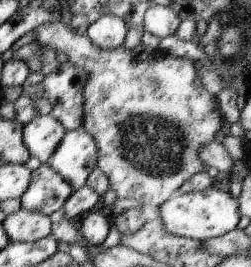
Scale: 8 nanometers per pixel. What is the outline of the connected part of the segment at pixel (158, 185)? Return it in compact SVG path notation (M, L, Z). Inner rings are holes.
M52 21L53 27L48 25L41 27L34 27L34 34L36 41L46 45L50 48L57 49L61 48L66 55L68 55L68 61L76 67L82 67L86 71L86 83L84 83L84 121L82 122L82 128L92 135L92 139L96 141L97 145L97 168L102 171L104 175L108 178L110 188L114 190L117 197L120 199L136 199L136 201L141 201L143 204L152 205L158 207L162 205L165 201L171 198L171 195L177 191L177 189L184 183L188 181L192 175L200 173L200 171L206 171L202 159L198 157L200 149L210 145L212 141L215 141L216 133L222 129L222 121L219 108L217 107L217 97L214 97L206 86L202 83L200 72L195 67L194 60L188 58L177 57L171 54L159 53L152 59L138 59L136 55L132 55L132 50L122 47L118 49L112 49L112 51L104 51L100 47L96 47L91 41L87 34L78 35L70 26L66 24L61 25L60 21Z

